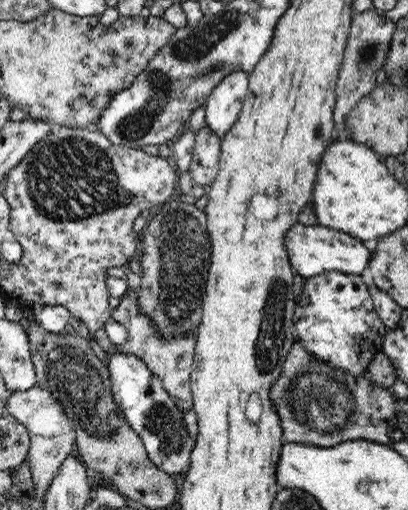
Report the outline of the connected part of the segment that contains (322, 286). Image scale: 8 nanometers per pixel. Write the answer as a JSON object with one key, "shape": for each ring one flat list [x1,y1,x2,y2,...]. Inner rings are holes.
{"shape":[[325,271,305,279,298,312,292,322,296,336,308,347,308,352,359,376,367,370,371,358,382,349,387,328,376,312,369,279,366,275]]}

